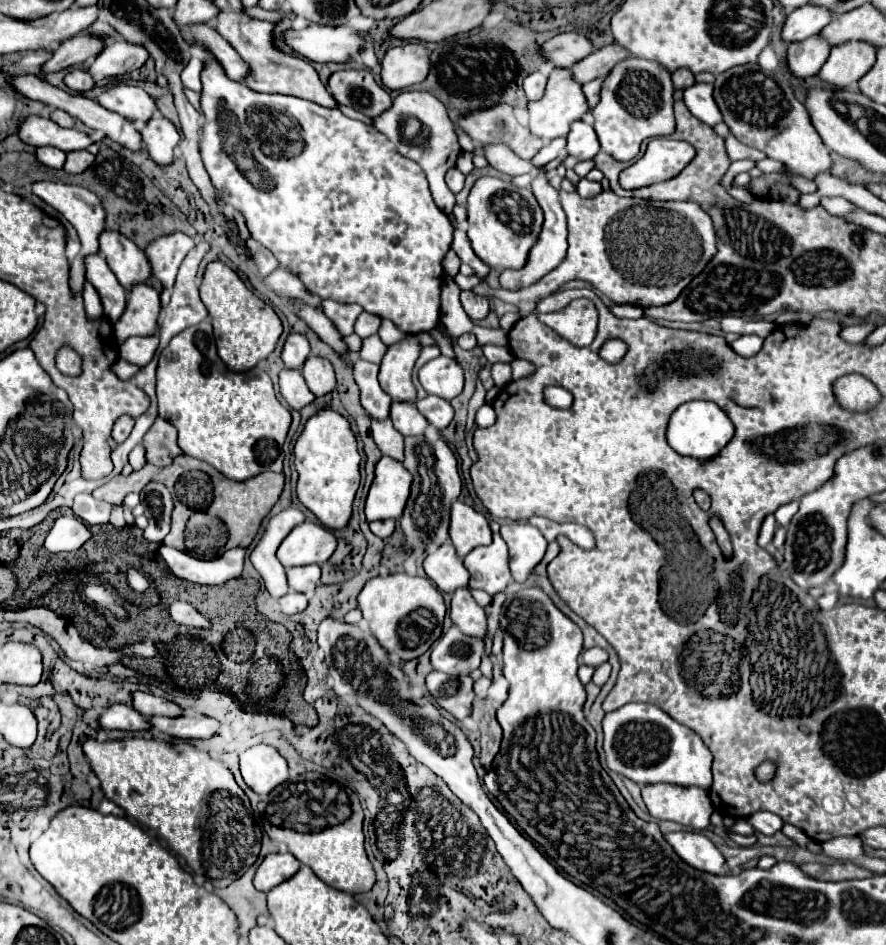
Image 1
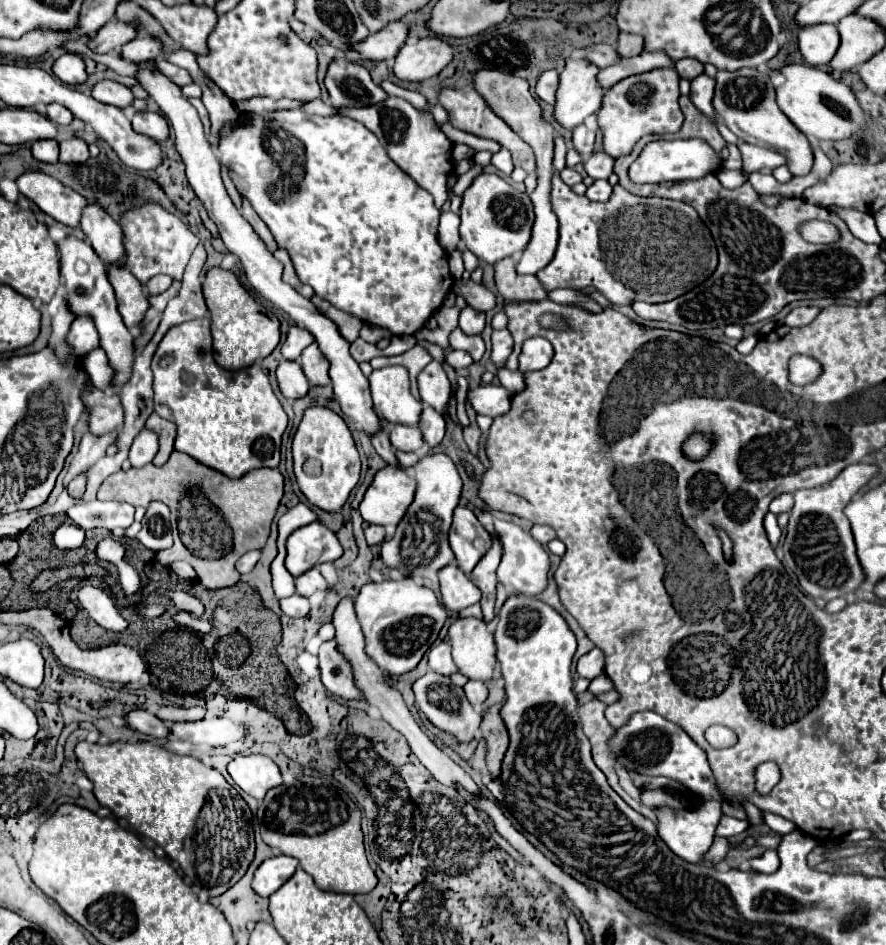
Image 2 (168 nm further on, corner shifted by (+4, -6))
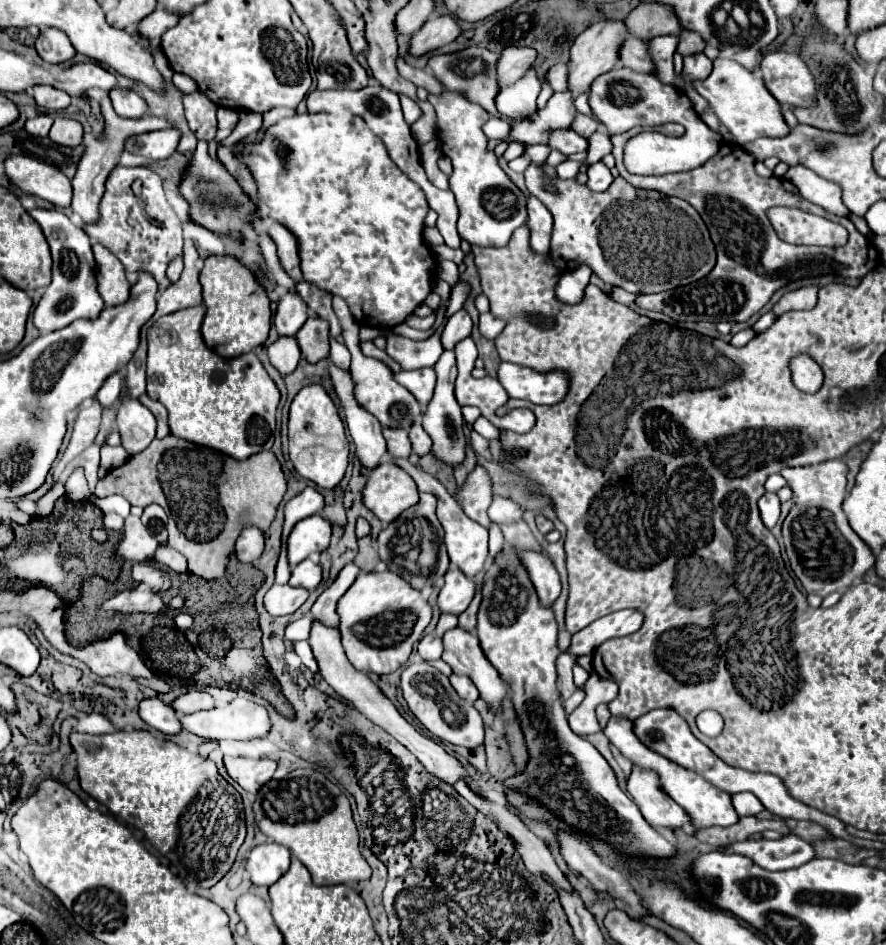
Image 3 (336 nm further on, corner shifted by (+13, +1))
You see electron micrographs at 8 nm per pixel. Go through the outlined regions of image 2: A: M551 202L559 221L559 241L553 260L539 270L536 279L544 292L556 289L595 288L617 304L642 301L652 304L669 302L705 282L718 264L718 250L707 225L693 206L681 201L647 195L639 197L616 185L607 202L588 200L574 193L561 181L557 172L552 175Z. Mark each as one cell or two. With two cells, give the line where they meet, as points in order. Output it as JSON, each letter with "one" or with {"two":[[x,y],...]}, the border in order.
{"A":"one"}

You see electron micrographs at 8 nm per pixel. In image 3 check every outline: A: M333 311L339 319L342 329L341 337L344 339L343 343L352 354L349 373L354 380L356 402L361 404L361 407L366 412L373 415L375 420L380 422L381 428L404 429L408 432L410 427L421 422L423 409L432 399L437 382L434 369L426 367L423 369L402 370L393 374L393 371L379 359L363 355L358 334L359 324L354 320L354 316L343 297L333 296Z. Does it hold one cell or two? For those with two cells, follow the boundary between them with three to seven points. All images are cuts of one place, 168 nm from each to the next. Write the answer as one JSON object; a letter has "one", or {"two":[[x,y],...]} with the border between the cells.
{"A":{"two":[[393,374],[392,376],[414,397],[422,409]]}}

